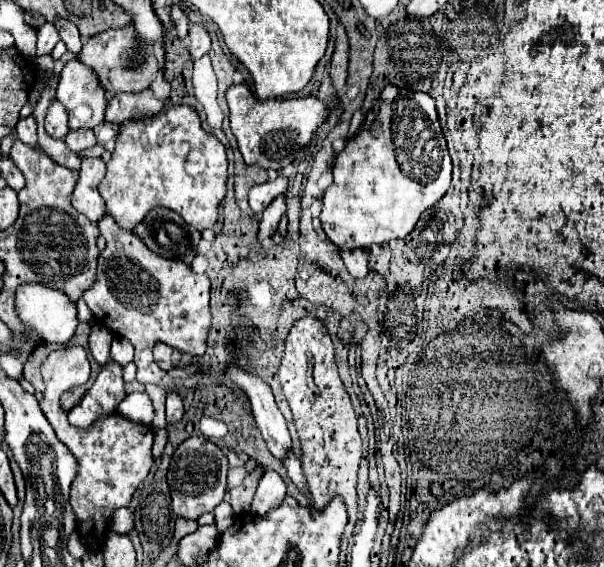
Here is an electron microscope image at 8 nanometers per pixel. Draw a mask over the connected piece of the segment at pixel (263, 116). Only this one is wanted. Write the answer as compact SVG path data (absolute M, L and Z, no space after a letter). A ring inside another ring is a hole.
M246 83L230 85L226 91L230 107L230 127L238 141L238 149L246 165L258 165L264 169L282 169L292 163L300 149L308 147L316 129L328 121L330 109L318 97L294 97L294 99L266 99L260 101L252 95Z

